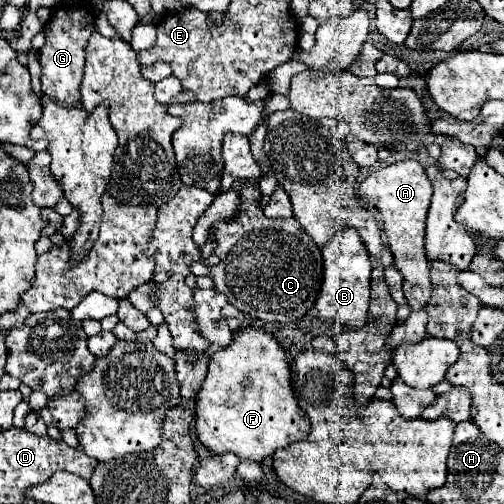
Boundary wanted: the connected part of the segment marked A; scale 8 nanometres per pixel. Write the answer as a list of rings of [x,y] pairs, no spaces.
[[[414,160],[390,164],[360,184],[360,196],[368,200],[368,208],[378,208],[380,226],[386,234],[388,248],[394,256],[394,268],[402,274],[402,290],[410,310],[422,310],[430,298],[432,284],[428,272],[428,258],[424,254],[424,226],[430,208],[432,186],[424,168]]]

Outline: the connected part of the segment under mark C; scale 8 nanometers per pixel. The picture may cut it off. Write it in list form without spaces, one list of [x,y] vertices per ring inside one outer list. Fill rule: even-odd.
[[[248,182],[242,188],[240,198],[242,198],[242,208],[238,216],[230,222],[214,224],[214,234],[218,244],[214,254],[220,256],[220,264],[210,268],[210,278],[216,282],[216,290],[226,294],[228,302],[234,304],[240,312],[258,318],[262,322],[280,322],[280,324],[296,322],[312,308],[322,286],[324,264],[322,264],[320,248],[302,230],[296,218],[270,220],[262,214],[262,208],[258,206],[258,182]]]

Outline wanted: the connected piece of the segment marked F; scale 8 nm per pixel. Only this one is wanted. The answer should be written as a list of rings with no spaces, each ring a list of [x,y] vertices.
[[[238,328],[232,342],[210,356],[208,374],[196,402],[198,440],[214,454],[234,452],[238,458],[262,462],[278,448],[308,436],[306,412],[298,406],[290,382],[290,364],[278,340],[258,328]]]

